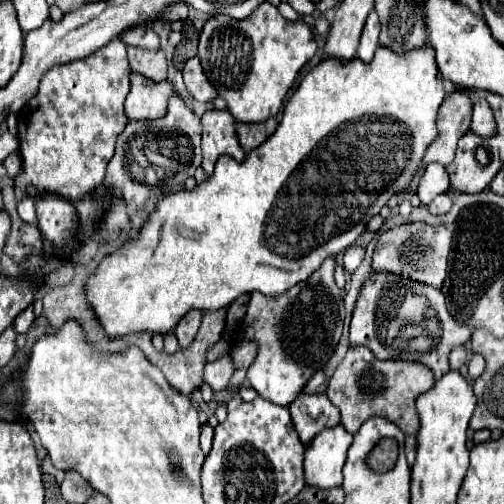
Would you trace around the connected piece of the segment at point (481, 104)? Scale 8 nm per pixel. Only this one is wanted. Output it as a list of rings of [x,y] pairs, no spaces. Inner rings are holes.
[[[480,99],[474,105],[474,115],[472,115],[472,125],[470,131],[480,135],[480,137],[494,137],[496,135],[496,121],[494,121],[494,113],[488,105],[486,99]]]

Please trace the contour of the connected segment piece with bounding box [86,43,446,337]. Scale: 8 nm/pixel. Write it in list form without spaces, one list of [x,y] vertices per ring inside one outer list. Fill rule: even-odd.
[[[428,43],[422,47],[410,49],[408,53],[396,53],[394,49],[380,45],[370,63],[364,63],[358,57],[352,57],[352,61],[346,61],[346,63],[336,61],[336,59],[324,59],[318,67],[314,67],[312,71],[304,75],[298,89],[294,91],[294,95],[288,99],[283,108],[280,125],[276,127],[272,137],[264,141],[264,145],[252,149],[242,163],[232,161],[232,157],[228,155],[221,156],[216,163],[216,171],[210,179],[206,179],[204,183],[198,183],[192,191],[182,189],[178,193],[164,197],[154,209],[154,213],[148,217],[148,221],[144,223],[140,237],[124,245],[120,251],[110,253],[98,265],[96,273],[86,283],[86,295],[88,295],[88,301],[96,317],[106,327],[106,333],[112,337],[134,333],[134,331],[150,331],[150,333],[164,335],[164,333],[170,333],[176,327],[178,319],[186,315],[190,309],[214,311],[214,309],[230,305],[242,293],[252,293],[252,291],[260,291],[264,295],[276,297],[288,291],[290,287],[294,287],[298,281],[308,279],[322,265],[326,257],[334,257],[346,251],[360,237],[360,233],[364,231],[364,225],[376,213],[380,213],[380,209],[388,203],[388,197],[404,193],[408,185],[412,183],[412,179],[420,173],[424,153],[428,145],[436,141],[438,137],[436,119],[438,119],[440,105],[444,103],[444,97],[446,97],[446,91],[444,91],[442,77],[440,77],[436,59],[434,59],[434,49]]]

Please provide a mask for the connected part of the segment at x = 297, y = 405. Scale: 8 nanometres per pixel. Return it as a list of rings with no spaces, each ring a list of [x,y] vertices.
[[[324,393],[298,395],[296,401],[288,405],[288,409],[292,415],[292,423],[296,427],[296,433],[304,445],[322,429],[334,427],[340,423],[338,407],[334,407]]]

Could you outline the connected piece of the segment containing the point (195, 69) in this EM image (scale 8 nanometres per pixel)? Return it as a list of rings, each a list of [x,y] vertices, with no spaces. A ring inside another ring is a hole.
[[[192,57],[186,61],[184,69],[182,69],[182,75],[184,75],[184,83],[186,83],[186,89],[188,93],[196,99],[196,101],[202,101],[202,103],[208,103],[216,97],[216,89],[210,85],[210,81],[206,79],[202,67],[200,67],[200,61],[198,57]]]

